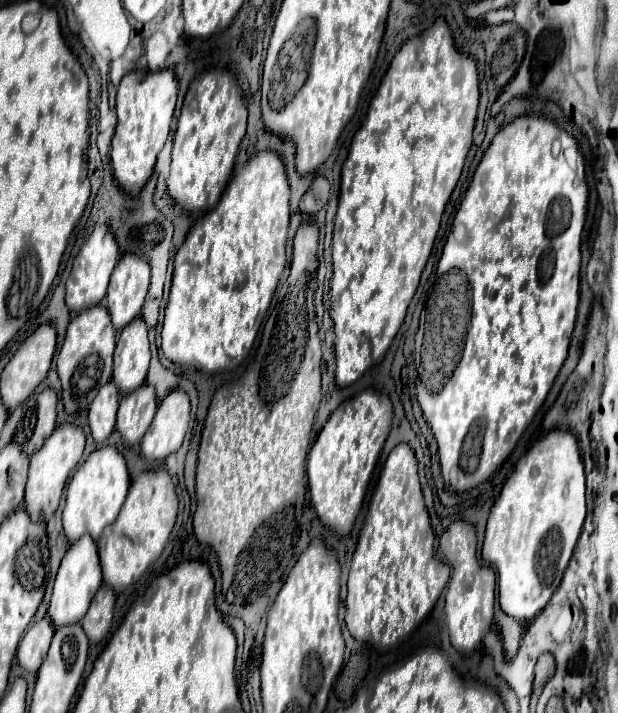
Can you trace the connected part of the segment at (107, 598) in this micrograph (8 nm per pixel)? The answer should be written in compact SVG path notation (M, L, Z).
M103 584L89 606L89 612L81 620L81 626L87 632L91 644L99 644L107 636L113 622L113 608L115 608L115 592L111 592L111 588Z

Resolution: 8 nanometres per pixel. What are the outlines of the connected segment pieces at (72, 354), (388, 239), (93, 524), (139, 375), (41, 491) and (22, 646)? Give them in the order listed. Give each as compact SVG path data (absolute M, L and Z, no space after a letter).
M95 306L95 308L87 308L87 312L81 312L77 314L69 326L67 326L67 336L65 336L65 342L63 342L63 348L57 356L57 372L59 372L59 380L61 380L61 386L63 386L63 404L65 404L65 412L67 414L73 414L75 410L79 410L79 404L77 404L77 398L73 396L73 390L71 390L71 376L75 372L75 368L89 356L89 354L99 354L105 362L105 370L103 370L103 378L101 378L101 384L109 382L111 378L111 360L113 360L113 348L115 348L115 328L111 324L111 318L109 318L109 312L105 306Z
M439 18L421 36L407 40L395 54L371 100L369 122L365 118L353 136L349 156L341 170L341 194L332 243L331 318L337 360L335 382L339 388L353 384L371 366L381 364L405 320L441 226L441 216L463 172L478 106L479 77L475 60L455 48L449 26Z
M105 446L89 454L85 464L73 474L69 488L67 488L67 502L63 510L63 528L67 540L73 544L83 534L91 534L93 540L99 540L105 526L111 526L119 510L127 498L129 490L129 472L125 466L125 458L117 452L115 446Z
M137 316L127 328L123 328L117 348L115 348L115 366L113 366L113 382L117 384L123 396L137 390L147 376L151 360L147 326L141 316Z
M63 424L63 426L57 426L55 432L51 434L51 440L47 440L47 444L43 444L43 448L39 452L35 452L35 456L31 456L29 480L25 487L25 510L33 522L39 522L39 520L47 522L49 518L55 516L55 510L61 502L67 478L69 478L71 470L77 466L77 462L81 460L83 448L85 448L83 430L79 426Z
M45 616L39 622L33 622L27 628L27 632L25 632L25 636L17 648L19 666L31 674L37 674L43 658L47 656L53 634L55 634L55 626L53 626L49 616Z

